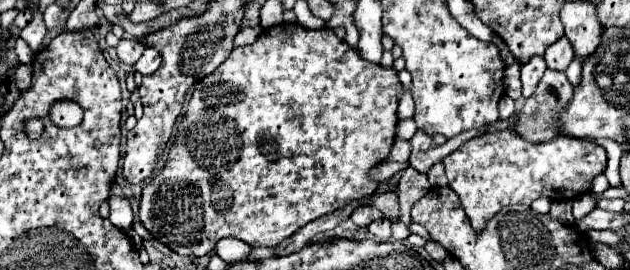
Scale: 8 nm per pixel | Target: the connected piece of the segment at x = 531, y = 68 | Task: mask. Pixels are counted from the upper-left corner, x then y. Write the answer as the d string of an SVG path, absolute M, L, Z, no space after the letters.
M532 57L532 61L520 63L520 79L522 79L524 97L530 97L534 93L534 87L538 85L544 69L546 69L546 63L542 57Z

